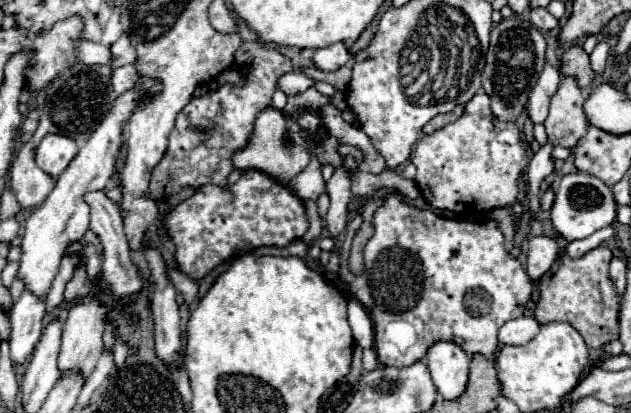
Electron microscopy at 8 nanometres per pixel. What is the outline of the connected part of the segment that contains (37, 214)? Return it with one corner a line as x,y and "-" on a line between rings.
140,79
140,83
136,87
128,89
124,95
120,95
114,101
114,107
110,109
110,113
100,123
100,127
92,133
92,137
86,141
86,145
80,147
78,155
70,161
68,169
64,169
64,173
58,177
58,183
56,183
54,191
48,195
48,199
28,217
26,229
22,235
22,243
20,243
20,261
18,261
20,267
16,273
16,279
20,279
24,283
26,291
34,293
36,297
44,297
48,293
48,289
58,273
60,259
62,259
68,243
82,239
84,233
88,231
90,209
84,203
82,195
86,191
96,191
96,189
106,187
108,179
114,173
114,161
116,161
116,155
122,145
122,123
128,121
132,109
136,107
140,93
144,93
144,91
156,93
160,89
162,89
160,83
156,83
152,79

